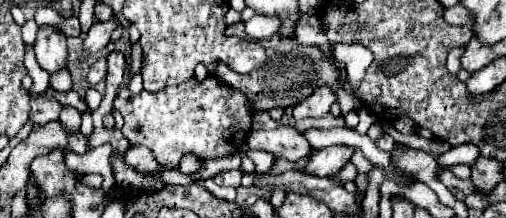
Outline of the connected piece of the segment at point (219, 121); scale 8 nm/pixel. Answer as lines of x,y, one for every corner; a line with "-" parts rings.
210,75
204,83
192,77
182,85
156,93
142,91
140,95
132,95
130,89
124,87
114,99
114,109
124,117
122,133
130,145
146,145
168,169
178,169
186,153
194,153
202,161
236,153
252,127
252,109
242,93
234,93
234,89

